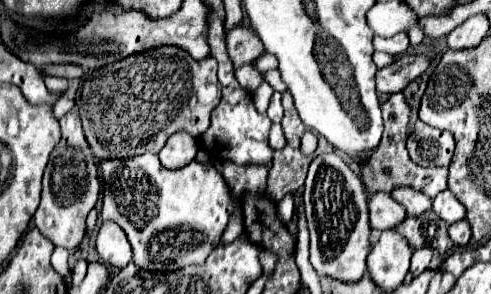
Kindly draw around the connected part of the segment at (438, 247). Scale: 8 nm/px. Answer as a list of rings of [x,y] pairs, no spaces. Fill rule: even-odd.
[[[432,210],[420,214],[420,216],[408,216],[402,224],[398,224],[396,232],[404,236],[412,250],[418,250],[422,246],[430,246],[438,254],[446,254],[452,246],[452,240],[446,232],[446,222],[438,218]]]

